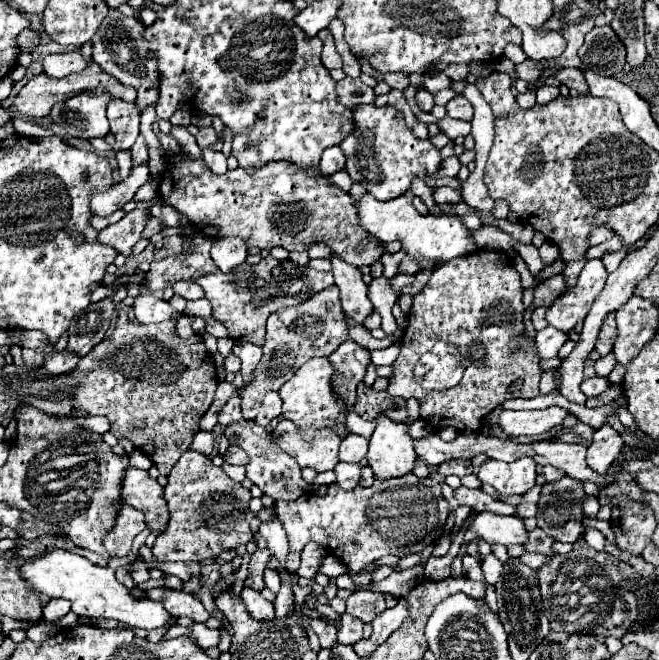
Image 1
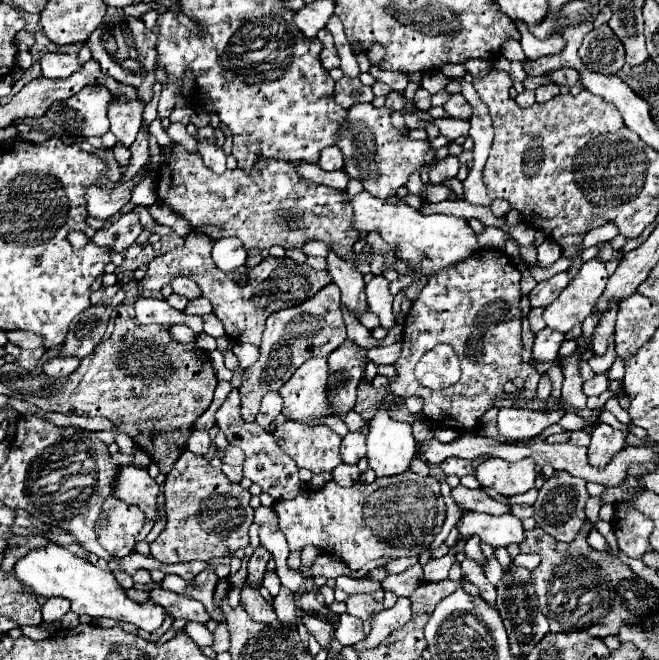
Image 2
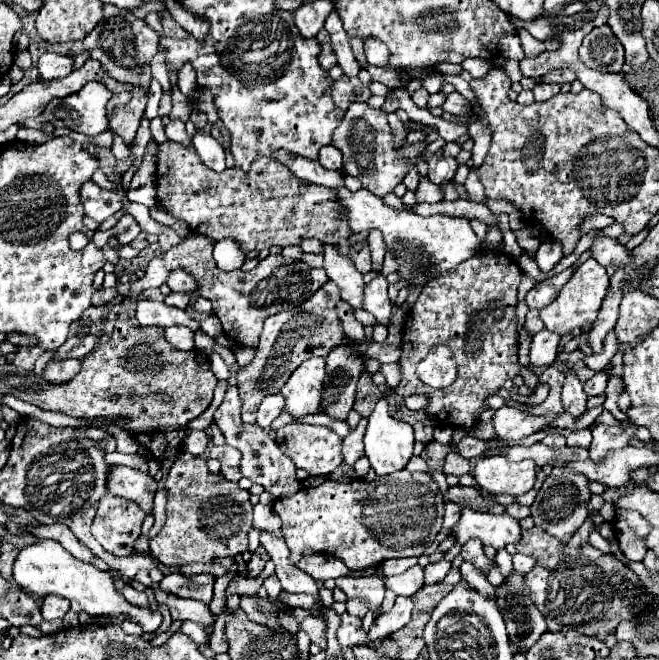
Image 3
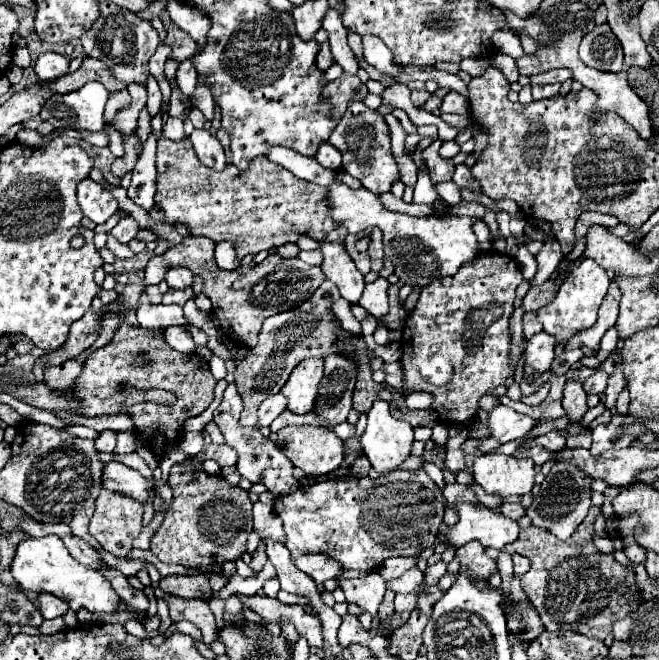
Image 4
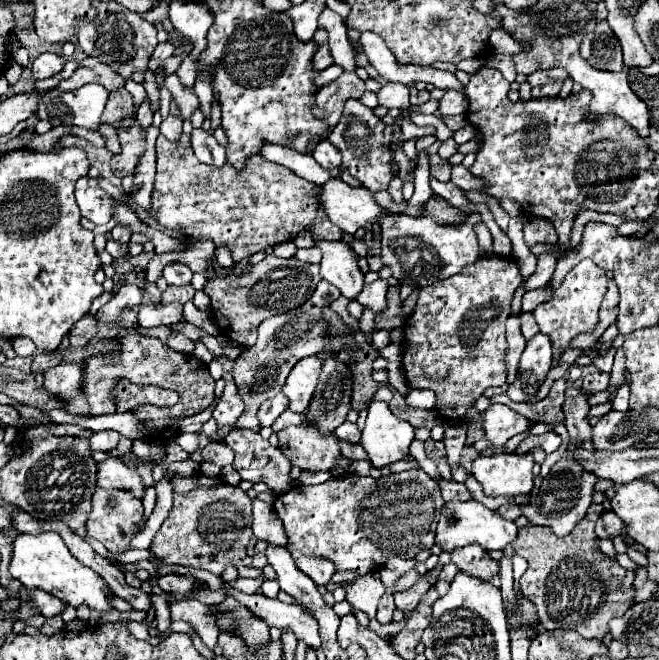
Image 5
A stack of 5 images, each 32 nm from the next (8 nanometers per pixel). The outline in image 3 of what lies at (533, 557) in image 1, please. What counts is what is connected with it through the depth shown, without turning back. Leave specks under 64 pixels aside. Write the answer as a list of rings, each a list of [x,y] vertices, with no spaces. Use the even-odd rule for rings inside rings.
[[[514,554],[514,570],[516,572],[530,572],[534,566],[534,558],[532,556],[524,556],[524,554]]]

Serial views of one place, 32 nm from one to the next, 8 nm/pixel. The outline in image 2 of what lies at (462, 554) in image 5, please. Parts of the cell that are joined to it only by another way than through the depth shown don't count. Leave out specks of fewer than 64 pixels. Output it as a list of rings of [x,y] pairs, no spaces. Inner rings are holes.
[[[472,536],[466,544],[464,544],[464,556],[474,560],[478,566],[484,566],[486,564],[486,556],[482,554],[482,548],[480,548],[480,540],[476,540],[476,536]]]

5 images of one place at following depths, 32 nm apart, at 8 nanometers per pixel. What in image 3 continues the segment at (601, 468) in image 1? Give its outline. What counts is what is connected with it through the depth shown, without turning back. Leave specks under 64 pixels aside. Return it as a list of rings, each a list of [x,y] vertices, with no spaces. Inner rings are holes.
[[[630,418],[618,420],[616,426],[606,426],[606,424],[594,426],[592,428],[592,446],[588,448],[592,460],[602,460],[608,450],[628,446],[630,438],[636,436],[638,428],[640,426],[636,426]]]

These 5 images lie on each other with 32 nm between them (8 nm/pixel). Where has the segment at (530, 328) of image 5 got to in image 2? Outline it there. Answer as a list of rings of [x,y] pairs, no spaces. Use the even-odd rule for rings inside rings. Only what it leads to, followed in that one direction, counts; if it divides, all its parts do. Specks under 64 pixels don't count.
[[[532,308],[532,310],[528,312],[528,322],[530,322],[532,332],[540,332],[540,330],[546,326],[544,320],[542,320],[542,308]]]

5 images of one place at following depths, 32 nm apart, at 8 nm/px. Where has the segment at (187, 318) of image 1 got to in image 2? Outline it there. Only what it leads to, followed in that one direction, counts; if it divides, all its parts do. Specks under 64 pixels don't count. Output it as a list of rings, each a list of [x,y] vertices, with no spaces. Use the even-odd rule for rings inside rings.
[[[176,324],[170,328],[170,336],[173,340],[188,347],[195,339],[195,333],[185,324]]]

